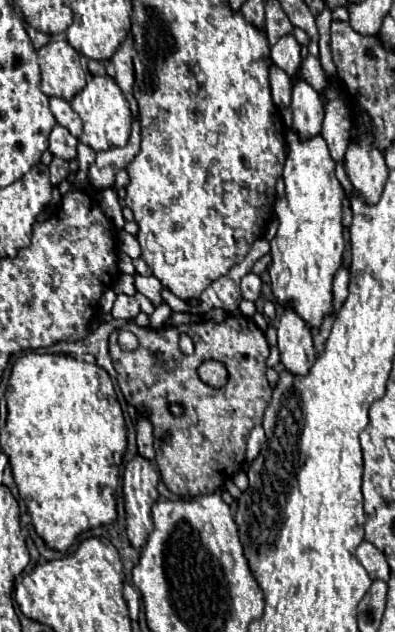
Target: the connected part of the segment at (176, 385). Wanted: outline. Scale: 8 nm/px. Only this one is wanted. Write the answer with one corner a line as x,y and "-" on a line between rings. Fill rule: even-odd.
228,315
222,323
200,321
190,325
162,325
160,329
138,327
134,321
128,321
122,329
132,331
140,347
136,351
122,351
116,341
116,329
108,341
110,357
124,399
134,405
138,413
148,411
148,419
154,427
156,467
164,485
174,495
194,497
214,493
232,473
240,471
246,455
246,439
254,425
262,423
264,409
272,397
266,379
270,347
264,333
246,315
-
182,333
194,343
194,355
190,357
178,349
-
206,359
218,359
226,365
228,383
222,389
212,389
200,381
196,369
-
172,401
180,401
180,417
170,413
-
232,445
242,445
242,457
236,455

